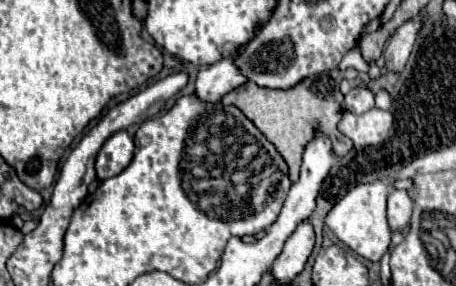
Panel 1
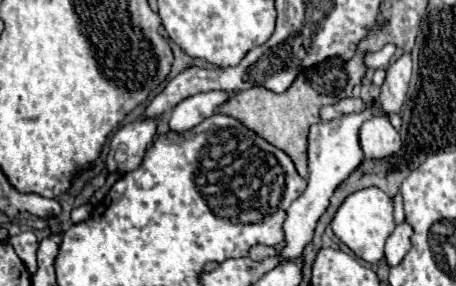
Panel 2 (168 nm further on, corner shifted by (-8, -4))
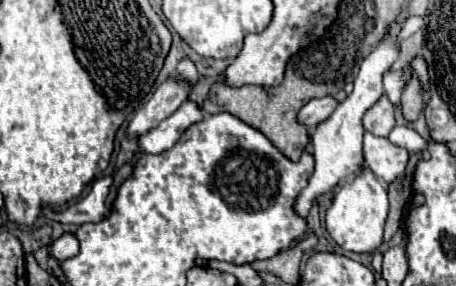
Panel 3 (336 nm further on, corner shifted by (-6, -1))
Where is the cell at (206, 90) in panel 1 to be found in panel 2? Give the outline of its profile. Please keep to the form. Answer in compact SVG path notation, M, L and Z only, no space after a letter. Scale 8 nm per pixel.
M212 90L212 92L200 92L196 96L186 98L170 112L170 130L174 132L190 130L198 122L202 122L202 118L212 116L218 110L218 106L224 104L230 96L232 92Z

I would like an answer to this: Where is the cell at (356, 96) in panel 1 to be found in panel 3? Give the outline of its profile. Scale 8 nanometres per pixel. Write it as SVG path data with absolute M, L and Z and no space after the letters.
M322 97L322 99L312 99L308 101L300 111L298 111L298 123L306 125L306 127L316 127L322 121L326 121L326 117L330 117L330 113L336 109L336 101L332 97Z

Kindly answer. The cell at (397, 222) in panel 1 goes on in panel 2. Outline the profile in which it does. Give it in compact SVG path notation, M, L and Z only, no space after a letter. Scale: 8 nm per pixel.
M404 220L400 222L386 242L386 260L390 266L396 266L412 246L412 226Z

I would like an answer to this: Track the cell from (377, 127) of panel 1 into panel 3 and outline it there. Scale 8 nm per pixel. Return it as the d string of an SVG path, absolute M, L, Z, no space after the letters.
M364 133L364 163L384 183L392 183L404 173L408 163L408 151L392 145L386 137Z

